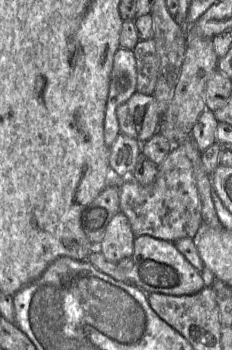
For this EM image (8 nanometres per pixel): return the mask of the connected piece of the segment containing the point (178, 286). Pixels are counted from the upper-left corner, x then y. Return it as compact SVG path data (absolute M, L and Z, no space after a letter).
M150 235L135 237L133 254L116 264L126 276L128 282L143 290L146 294L193 295L205 288L201 272L186 260L173 242L157 239Z

